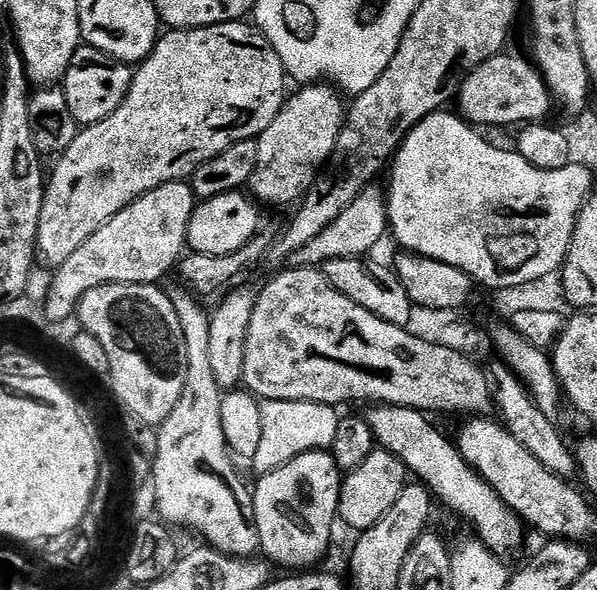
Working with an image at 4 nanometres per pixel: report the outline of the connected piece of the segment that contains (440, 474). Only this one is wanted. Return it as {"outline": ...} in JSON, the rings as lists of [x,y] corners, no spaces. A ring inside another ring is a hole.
{"outline":[[[376,404],[365,413],[372,435],[378,448],[388,449],[401,459],[408,474],[415,473],[420,482],[439,497],[459,517],[464,517],[475,528],[474,536],[483,542],[496,557],[506,558],[506,553],[515,553],[523,545],[524,522],[503,502],[501,495],[489,487],[489,483],[479,476],[471,464],[459,454],[459,446],[439,429],[430,425],[428,414],[417,409],[406,409],[396,405]]]}

